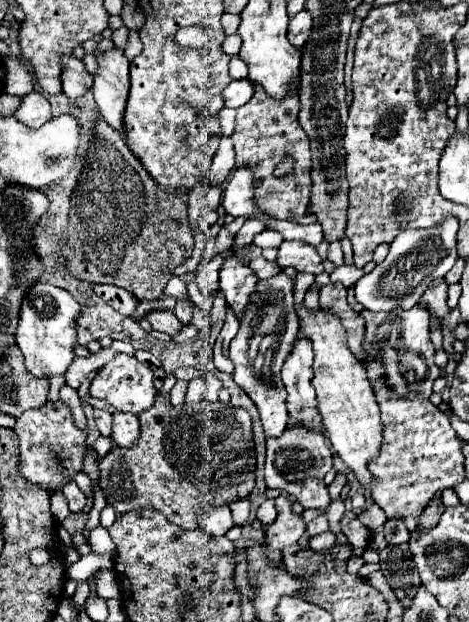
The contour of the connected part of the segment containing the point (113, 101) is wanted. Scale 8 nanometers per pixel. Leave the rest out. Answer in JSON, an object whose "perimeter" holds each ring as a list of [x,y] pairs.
{"perimeter":[[[120,49],[106,51],[98,57],[98,71],[94,73],[94,99],[110,127],[116,131],[124,129],[124,113],[130,93],[130,63]]]}

